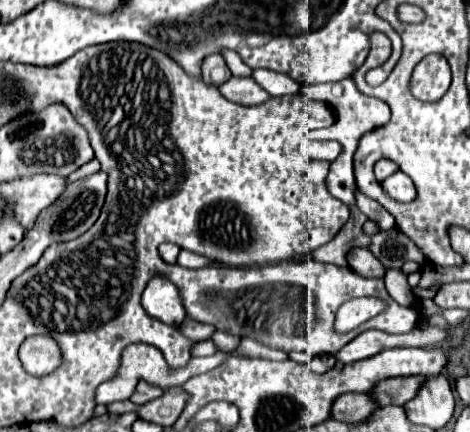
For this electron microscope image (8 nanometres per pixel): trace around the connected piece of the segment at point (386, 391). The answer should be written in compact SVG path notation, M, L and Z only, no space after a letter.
M423 376L379 380L379 384L375 384L375 388L369 392L369 396L375 398L377 406L387 406L387 404L403 406L405 402L409 402L415 396L415 392L419 390L423 380L425 380Z

